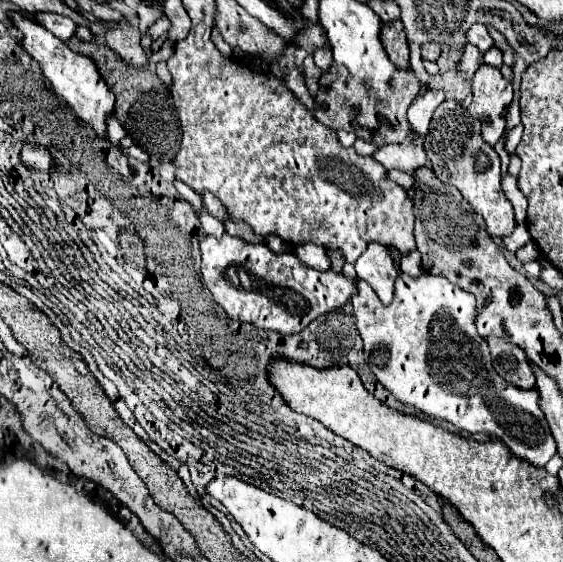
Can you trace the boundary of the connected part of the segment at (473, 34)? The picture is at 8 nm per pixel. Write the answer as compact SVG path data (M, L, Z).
M473 26L473 28L469 28L467 38L471 40L473 46L477 46L477 48L481 50L481 54L485 54L491 46L495 46L495 42L493 42L493 38L491 38L491 34L487 32L485 26Z

